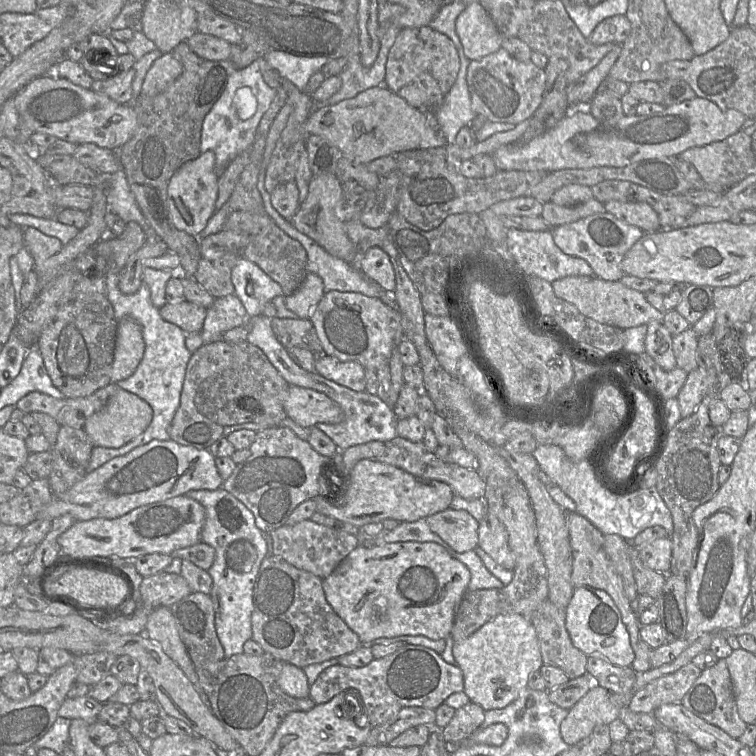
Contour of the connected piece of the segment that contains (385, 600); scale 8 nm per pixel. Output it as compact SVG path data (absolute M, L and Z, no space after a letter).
M403 541L373 547L358 545L322 581L325 598L335 613L354 631L361 643L396 636L425 636L432 640L451 635L458 606L468 590L470 572L447 550L434 542Z

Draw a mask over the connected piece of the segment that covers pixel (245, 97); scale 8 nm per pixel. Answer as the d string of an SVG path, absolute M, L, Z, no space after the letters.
M259 58L247 67L236 70L229 77L225 91L205 116L201 129L200 151L204 153L211 150L215 153L217 173L222 173L235 157L252 147L260 121L270 108L276 94L277 90L269 87L263 79Z

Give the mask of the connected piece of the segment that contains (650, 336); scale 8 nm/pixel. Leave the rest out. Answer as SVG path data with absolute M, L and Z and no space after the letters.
M659 321L647 324L645 352L664 370L670 371L677 367L673 352L672 335Z

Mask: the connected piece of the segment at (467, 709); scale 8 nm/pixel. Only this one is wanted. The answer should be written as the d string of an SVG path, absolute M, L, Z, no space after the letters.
M474 702L455 710L454 716L441 730L443 739L450 745L457 745L478 729L485 718L485 710Z

